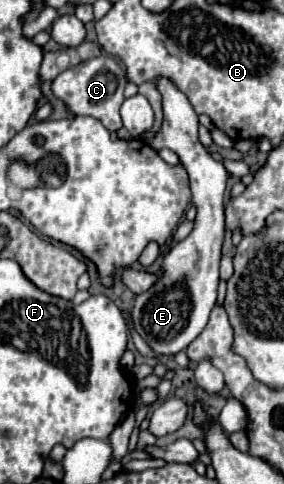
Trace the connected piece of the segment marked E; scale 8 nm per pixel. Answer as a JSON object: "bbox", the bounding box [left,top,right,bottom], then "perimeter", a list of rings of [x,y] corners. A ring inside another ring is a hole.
{"bbox":[130,79,228,355],"perimeter":[[[156,79],[154,83],[164,99],[164,123],[152,141],[152,149],[158,151],[168,147],[184,163],[190,177],[192,203],[196,205],[196,219],[190,235],[164,255],[156,283],[148,291],[134,297],[130,315],[136,331],[156,353],[176,355],[202,333],[216,303],[218,265],[224,243],[224,189],[228,171],[222,163],[214,161],[208,149],[198,141],[198,115],[194,113],[186,95],[180,93],[168,79]]]}

